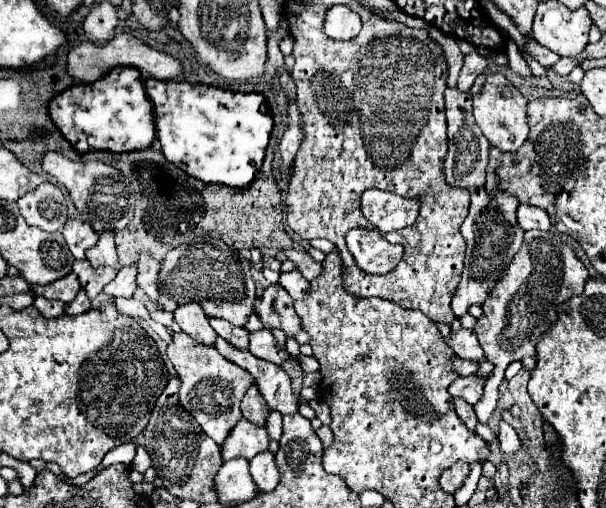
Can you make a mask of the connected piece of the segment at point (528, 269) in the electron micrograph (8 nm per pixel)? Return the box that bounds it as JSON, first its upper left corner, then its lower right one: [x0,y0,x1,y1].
[475,230,589,424]

